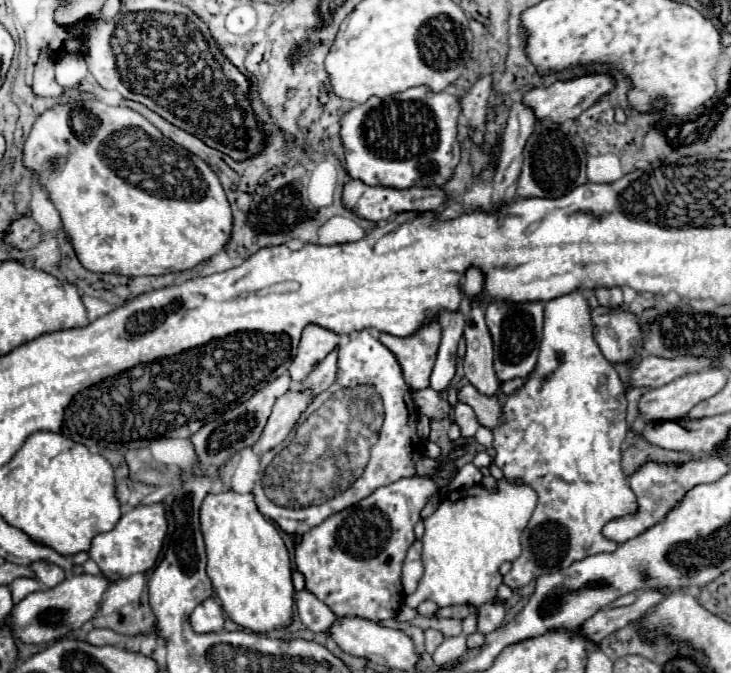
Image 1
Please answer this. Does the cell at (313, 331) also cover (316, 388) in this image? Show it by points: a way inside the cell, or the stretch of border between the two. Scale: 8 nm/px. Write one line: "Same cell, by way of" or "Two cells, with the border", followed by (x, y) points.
Two cells, with the border (296, 386), (300, 385), (309, 376), (315, 369), (315, 366), (318, 366), (326, 358), (326, 355), (338, 349)

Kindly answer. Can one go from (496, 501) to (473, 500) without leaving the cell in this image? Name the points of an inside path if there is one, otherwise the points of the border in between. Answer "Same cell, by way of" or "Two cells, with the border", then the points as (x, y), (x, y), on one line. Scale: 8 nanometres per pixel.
Same cell, by way of (484, 504)

